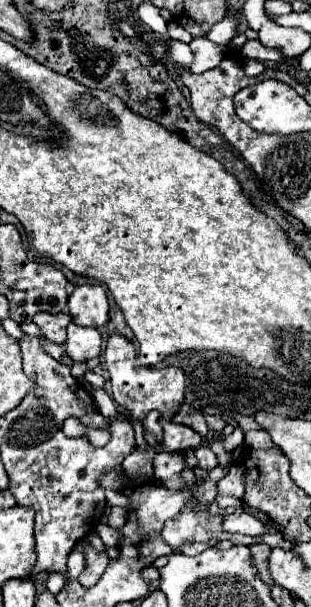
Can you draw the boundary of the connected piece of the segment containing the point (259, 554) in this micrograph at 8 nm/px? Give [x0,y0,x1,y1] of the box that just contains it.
[251,544,275,586]

